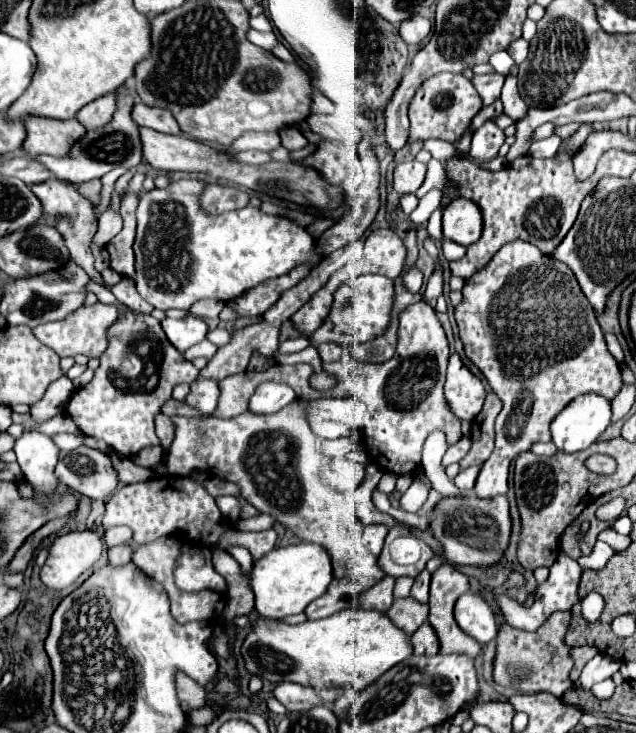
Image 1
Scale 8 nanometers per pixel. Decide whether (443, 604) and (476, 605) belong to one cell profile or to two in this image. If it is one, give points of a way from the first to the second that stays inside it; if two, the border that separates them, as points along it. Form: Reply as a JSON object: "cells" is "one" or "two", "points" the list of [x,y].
{"cells":"two","points":[[469,591],[458,598],[454,606],[454,618],[458,626],[468,636],[476,639],[482,645]]}

